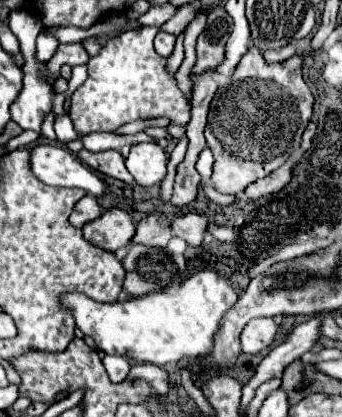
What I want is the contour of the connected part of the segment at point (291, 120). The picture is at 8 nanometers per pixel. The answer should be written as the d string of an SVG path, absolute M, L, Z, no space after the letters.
M255 45L243 55L227 85L223 85L209 111L205 139L215 155L213 187L219 193L241 193L253 181L281 167L301 145L303 131L313 113L313 95L303 81L303 59L293 55L283 63L267 63Z

